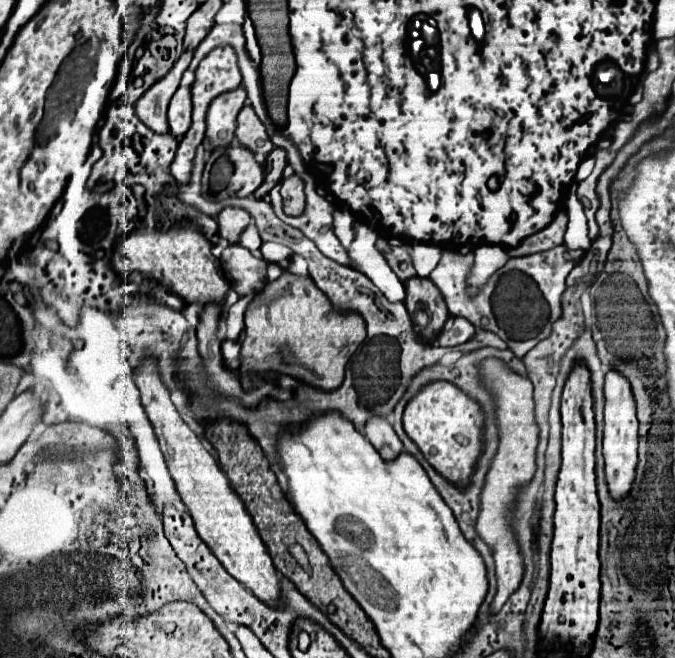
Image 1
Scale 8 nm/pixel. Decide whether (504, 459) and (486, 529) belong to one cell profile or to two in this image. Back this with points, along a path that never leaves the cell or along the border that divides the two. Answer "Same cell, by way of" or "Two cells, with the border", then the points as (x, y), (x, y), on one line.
Same cell, by way of (500, 494)

